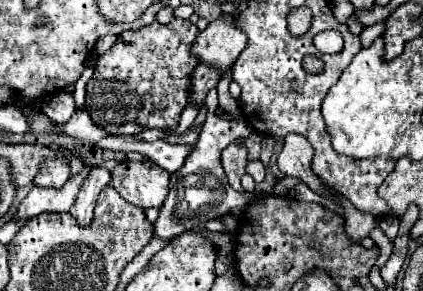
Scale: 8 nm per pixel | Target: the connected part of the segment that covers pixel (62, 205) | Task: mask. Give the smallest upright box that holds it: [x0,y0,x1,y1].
[16,165,92,219]

